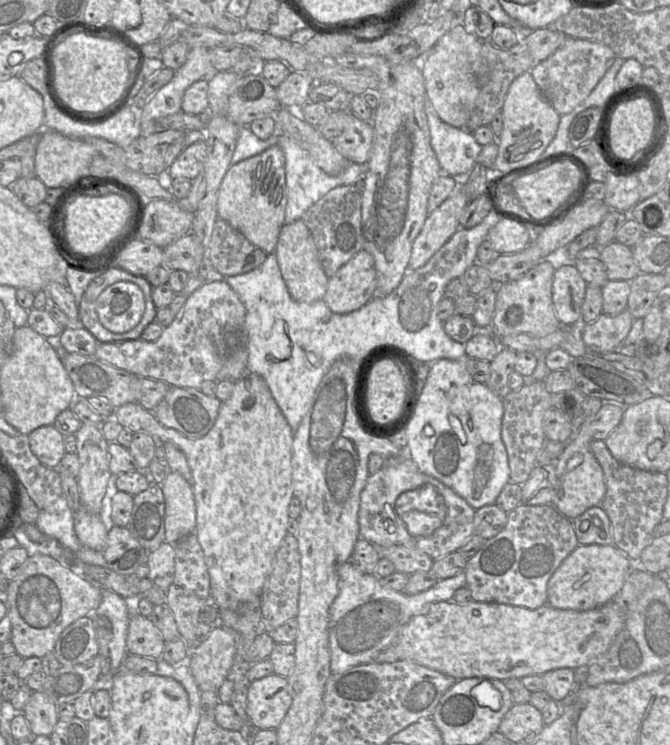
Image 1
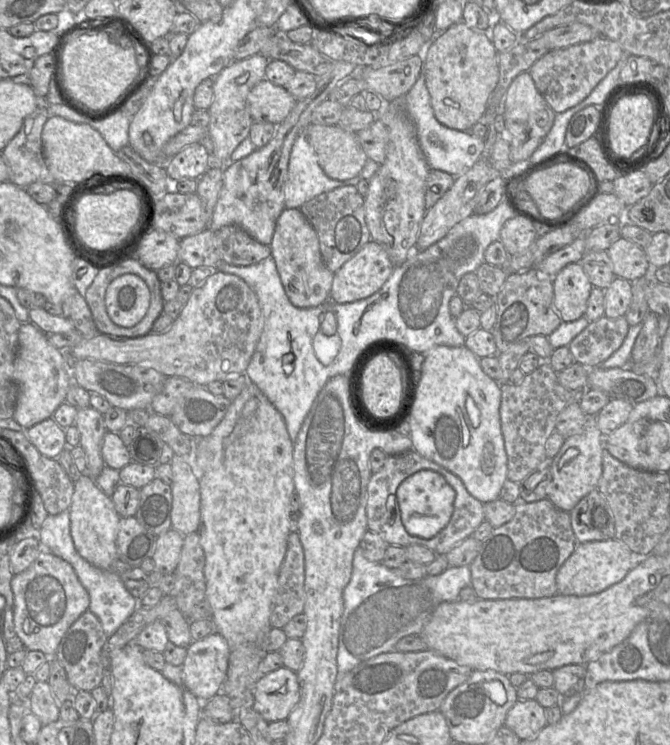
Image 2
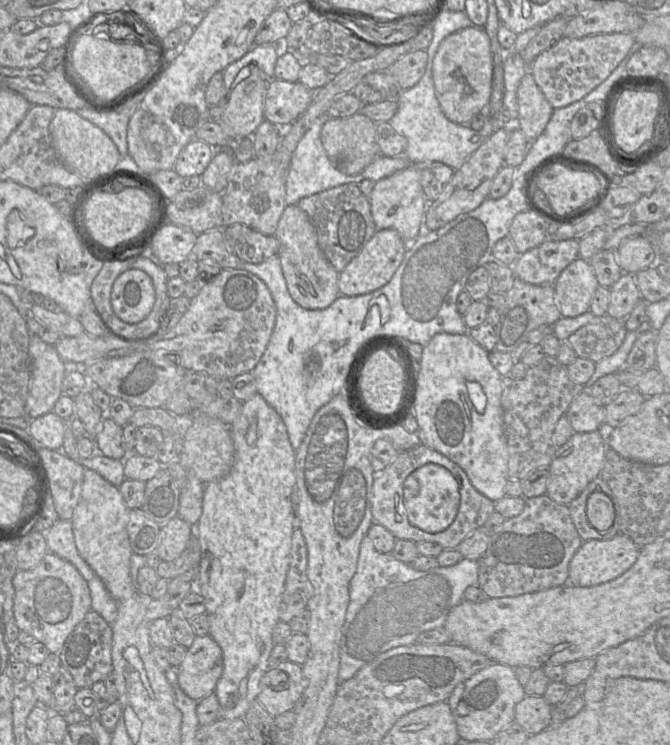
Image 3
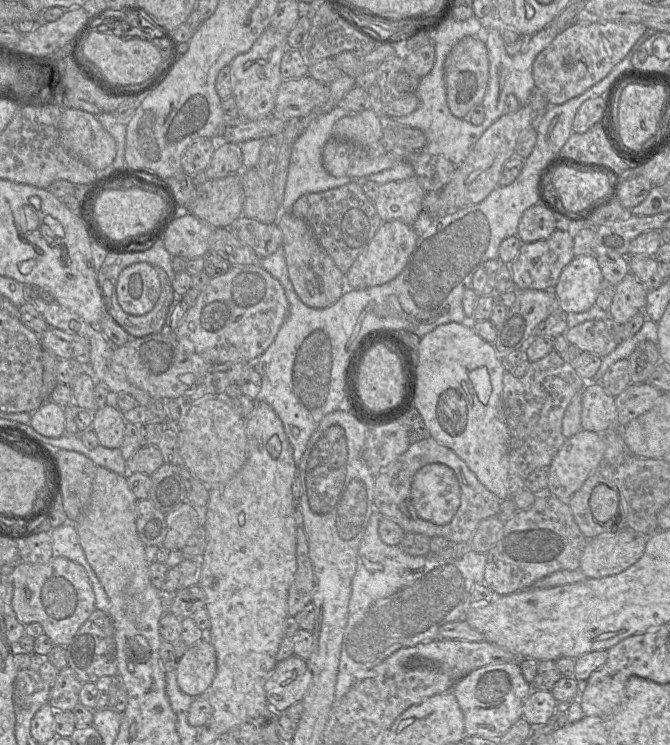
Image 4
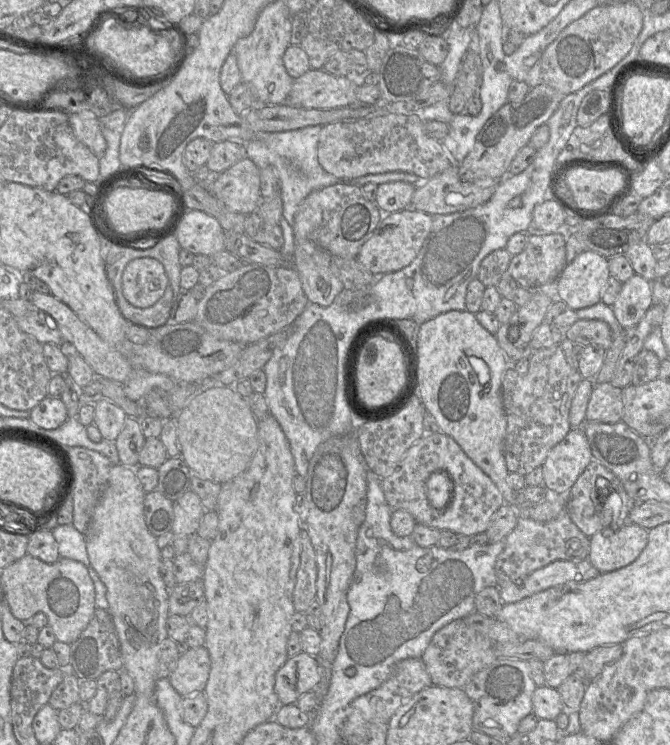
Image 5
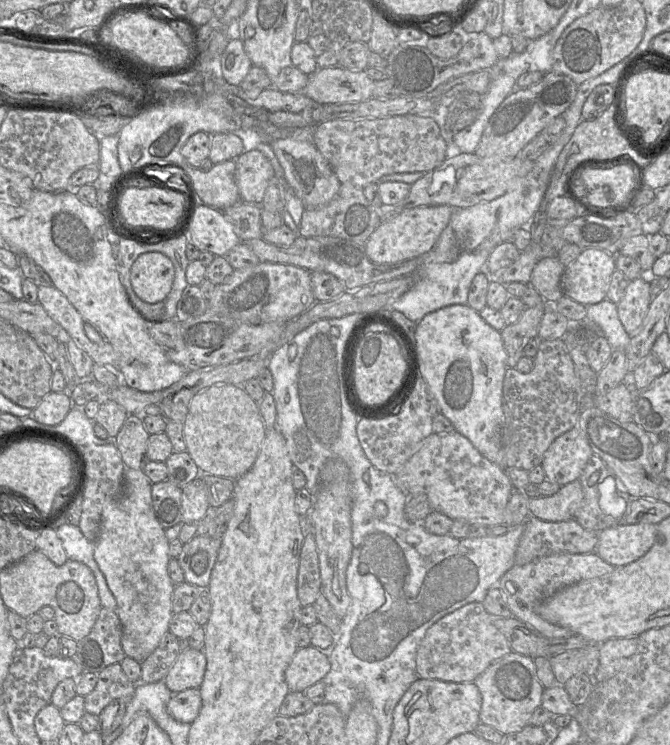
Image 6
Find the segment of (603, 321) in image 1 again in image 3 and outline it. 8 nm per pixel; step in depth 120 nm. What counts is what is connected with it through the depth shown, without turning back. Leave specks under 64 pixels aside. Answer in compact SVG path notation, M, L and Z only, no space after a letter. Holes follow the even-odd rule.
M605 314L596 316L571 334L566 341L578 357L597 363L618 350L627 332L624 320Z

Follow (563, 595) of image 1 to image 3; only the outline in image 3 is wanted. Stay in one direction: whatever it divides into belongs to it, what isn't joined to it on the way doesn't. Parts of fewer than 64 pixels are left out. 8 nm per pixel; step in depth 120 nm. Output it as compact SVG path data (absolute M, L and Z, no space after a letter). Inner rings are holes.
M618 534L610 540L584 541L570 561L568 584L588 587L614 580L636 562L639 553L640 547L624 534Z

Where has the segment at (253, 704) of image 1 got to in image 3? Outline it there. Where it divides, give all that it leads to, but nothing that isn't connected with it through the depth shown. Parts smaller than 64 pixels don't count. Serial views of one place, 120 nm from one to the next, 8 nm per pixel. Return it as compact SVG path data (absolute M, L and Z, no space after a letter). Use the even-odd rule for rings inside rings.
M286 660L276 667L269 667L263 675L260 680L260 692L257 700L270 715L277 717L286 711L294 709L306 687L307 679L303 674L302 666Z

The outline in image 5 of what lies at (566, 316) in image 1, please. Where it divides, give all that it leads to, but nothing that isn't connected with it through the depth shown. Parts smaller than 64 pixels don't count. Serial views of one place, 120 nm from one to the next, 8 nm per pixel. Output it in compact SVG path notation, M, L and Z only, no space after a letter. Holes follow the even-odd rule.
M587 249L566 264L552 294L577 311L602 301L609 277L608 259Z

